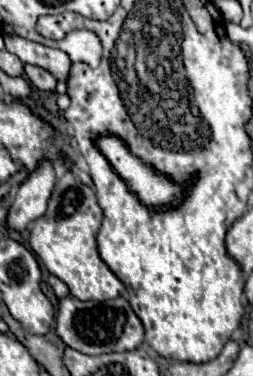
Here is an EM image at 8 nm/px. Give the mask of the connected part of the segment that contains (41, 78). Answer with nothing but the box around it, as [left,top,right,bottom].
[25,64,57,90]

